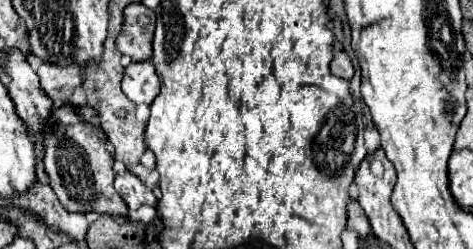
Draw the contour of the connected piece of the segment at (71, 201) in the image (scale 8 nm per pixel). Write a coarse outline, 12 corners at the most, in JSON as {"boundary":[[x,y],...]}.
{"boundary":[[65,103],[43,135],[67,211],[129,217],[101,127]]}

